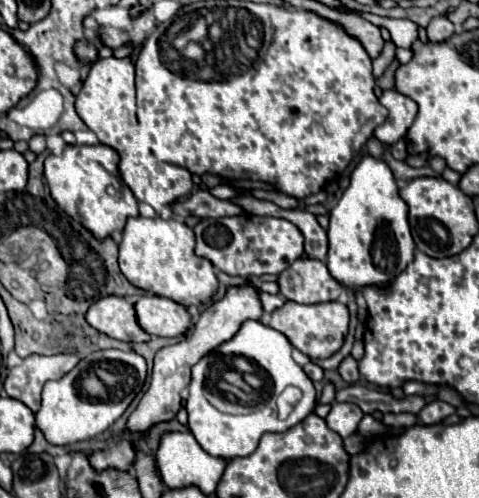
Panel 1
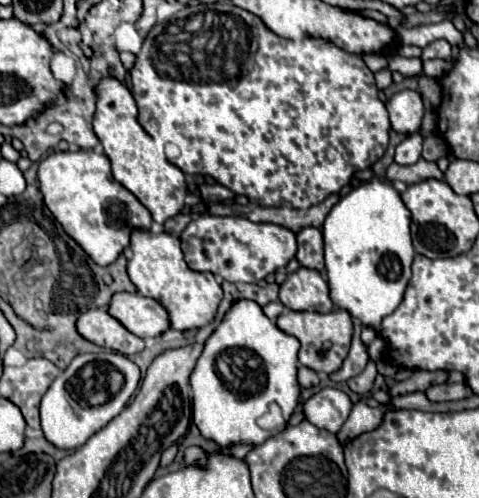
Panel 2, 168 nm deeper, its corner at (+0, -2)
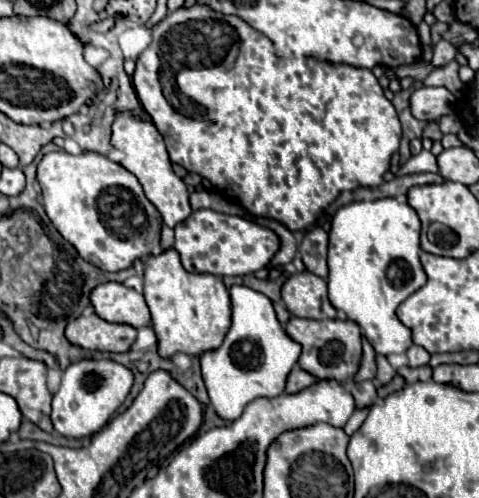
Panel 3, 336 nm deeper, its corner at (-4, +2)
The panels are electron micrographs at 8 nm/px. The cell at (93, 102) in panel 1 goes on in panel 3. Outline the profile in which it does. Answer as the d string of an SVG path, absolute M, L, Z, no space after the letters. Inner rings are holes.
M129 112L117 114L117 118L113 122L113 138L111 138L111 142L113 142L113 146L117 150L121 150L125 154L121 166L127 168L131 174L135 174L135 178L139 180L145 196L155 204L155 208L161 212L163 222L169 228L175 228L181 220L185 220L193 212L191 206L189 206L187 186L179 176L175 176L175 172L171 168L169 154L165 150L163 136L157 132L157 128L151 122L139 120L139 118L131 116Z

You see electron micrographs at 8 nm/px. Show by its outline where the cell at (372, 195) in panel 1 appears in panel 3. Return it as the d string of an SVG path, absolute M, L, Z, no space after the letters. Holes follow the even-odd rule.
M381 198L373 202L351 202L347 206L341 206L333 220L331 220L331 232L329 232L329 302L345 312L345 316L353 322L357 322L369 340L369 344L375 348L377 354L399 354L407 352L407 348L413 344L411 340L411 328L407 328L397 318L397 306L409 298L413 292L417 292L425 282L427 274L419 262L419 234L421 234L421 222L417 218L417 212L409 206L399 202L397 198Z

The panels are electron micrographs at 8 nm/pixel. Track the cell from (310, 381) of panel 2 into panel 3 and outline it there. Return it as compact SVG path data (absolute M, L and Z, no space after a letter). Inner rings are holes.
M293 366L293 370L289 372L289 378L287 378L287 386L285 386L285 392L301 392L303 388L311 386L315 382L315 378L301 370L299 366Z

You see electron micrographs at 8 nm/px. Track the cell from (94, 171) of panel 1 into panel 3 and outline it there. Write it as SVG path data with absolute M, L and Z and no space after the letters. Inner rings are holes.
M59 150L49 152L41 158L41 162L37 164L37 180L41 184L45 214L49 216L51 224L59 230L59 234L79 252L79 256L83 256L83 260L95 264L105 272L119 272L131 268L135 260L161 252L161 214L147 200L137 178L131 172L127 172L121 164L115 164L107 156L101 156L97 152L73 156Z

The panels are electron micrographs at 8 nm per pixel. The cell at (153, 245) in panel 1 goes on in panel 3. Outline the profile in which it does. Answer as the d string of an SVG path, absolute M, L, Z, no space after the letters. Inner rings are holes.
M173 248L147 260L143 296L151 312L151 326L157 334L157 350L163 358L171 358L177 352L201 356L223 344L231 326L231 300L225 284L213 274L187 272Z

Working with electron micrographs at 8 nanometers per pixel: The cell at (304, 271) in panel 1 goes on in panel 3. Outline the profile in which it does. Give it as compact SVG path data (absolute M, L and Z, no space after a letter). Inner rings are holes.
M301 272L291 276L283 284L283 302L285 308L299 318L337 318L337 310L327 298L327 284L323 278L313 272Z

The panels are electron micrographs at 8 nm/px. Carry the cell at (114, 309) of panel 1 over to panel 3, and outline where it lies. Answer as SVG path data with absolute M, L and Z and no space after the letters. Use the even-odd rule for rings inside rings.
M87 314L67 324L65 336L73 346L85 350L127 352L135 342L137 330L129 324L111 324L97 314Z

